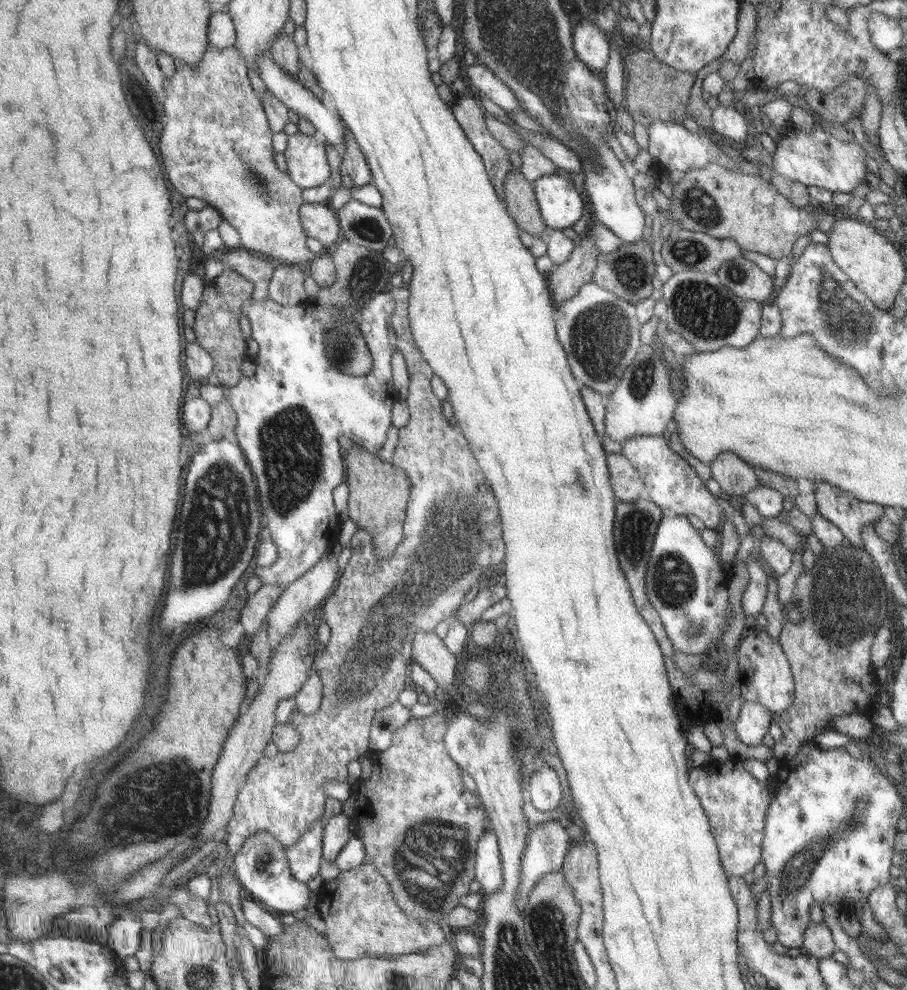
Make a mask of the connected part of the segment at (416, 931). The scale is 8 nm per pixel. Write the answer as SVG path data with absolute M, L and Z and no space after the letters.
M362 863L349 871L340 871L332 881L325 881L324 886L318 890L318 914L326 924L323 934L330 944L330 950L340 960L356 960L364 957L390 958L404 954L426 953L434 946L444 945L448 942L450 931L438 922L420 922L408 918L404 911L398 907L389 882L372 865Z

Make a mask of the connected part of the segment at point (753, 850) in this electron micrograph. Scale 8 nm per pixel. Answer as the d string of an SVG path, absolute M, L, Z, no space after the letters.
M708 760L700 768L693 767L689 777L703 808L709 812L707 816L718 843L723 868L727 869L728 876L744 876L760 862L764 819L771 804L770 794L740 760Z

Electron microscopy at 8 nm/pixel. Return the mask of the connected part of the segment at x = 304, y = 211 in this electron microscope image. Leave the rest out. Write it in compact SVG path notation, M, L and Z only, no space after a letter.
M305 202L300 207L300 216L307 236L316 238L323 246L332 248L334 242L340 238L340 226L336 220L336 212L329 205Z

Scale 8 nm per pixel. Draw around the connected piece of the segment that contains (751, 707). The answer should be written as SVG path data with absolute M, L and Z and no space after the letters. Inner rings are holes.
M746 701L735 723L736 734L746 746L762 745L774 719L774 714L763 705Z

